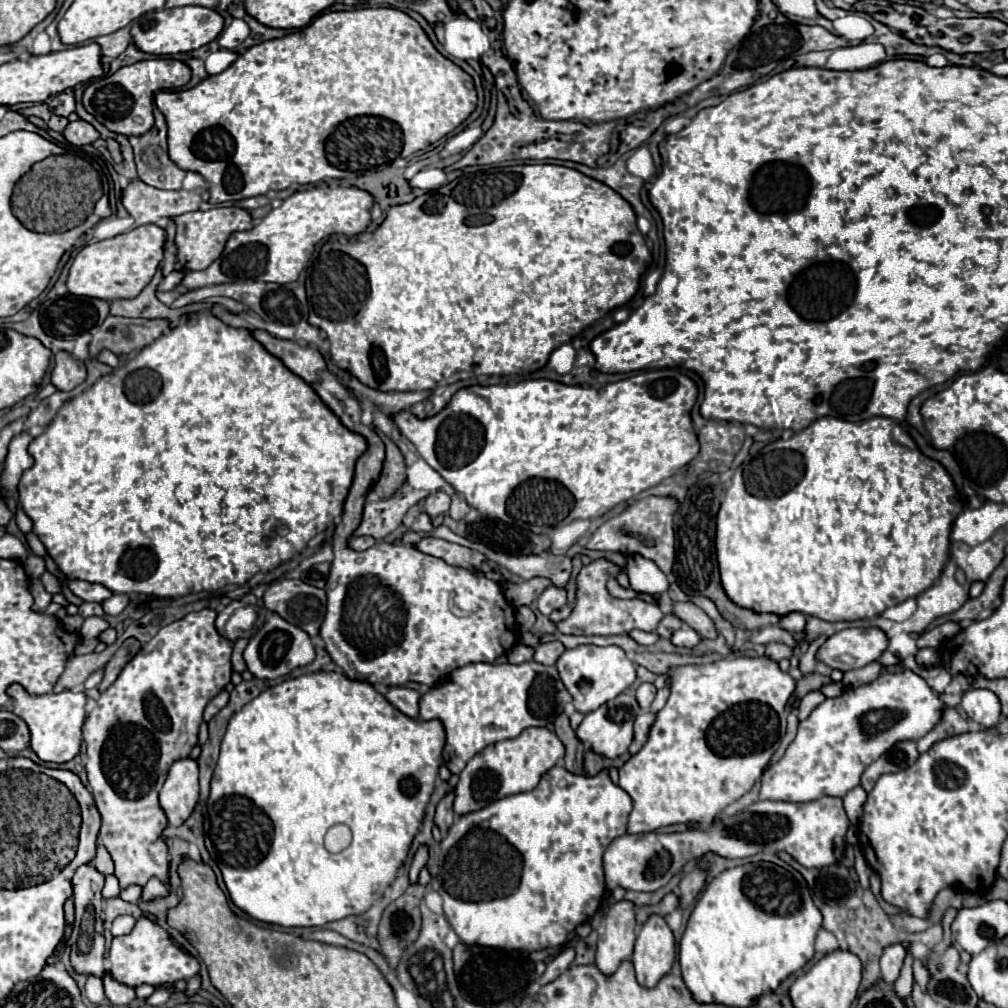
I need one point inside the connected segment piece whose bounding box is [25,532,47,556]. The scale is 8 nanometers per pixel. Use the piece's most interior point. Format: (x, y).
(35, 544)

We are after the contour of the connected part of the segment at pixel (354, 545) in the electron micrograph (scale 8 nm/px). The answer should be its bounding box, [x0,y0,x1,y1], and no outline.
[347,536,375,552]

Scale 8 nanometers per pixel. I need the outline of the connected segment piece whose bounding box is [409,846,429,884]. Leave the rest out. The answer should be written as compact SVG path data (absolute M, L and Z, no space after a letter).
M419 846L419 850L415 852L415 858L413 858L413 864L411 864L411 870L409 870L409 878L411 878L411 884L417 882L417 876L419 876L419 870L426 866L429 858L429 852L427 846Z

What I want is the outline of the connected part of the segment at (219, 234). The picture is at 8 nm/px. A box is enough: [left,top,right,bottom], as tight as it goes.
[173,206,253,272]

